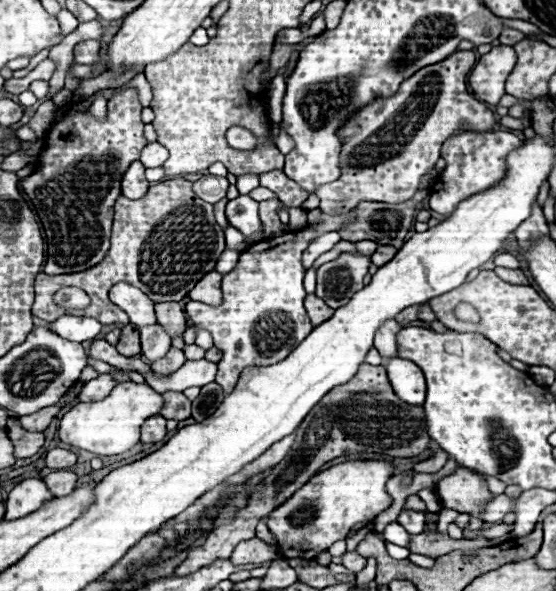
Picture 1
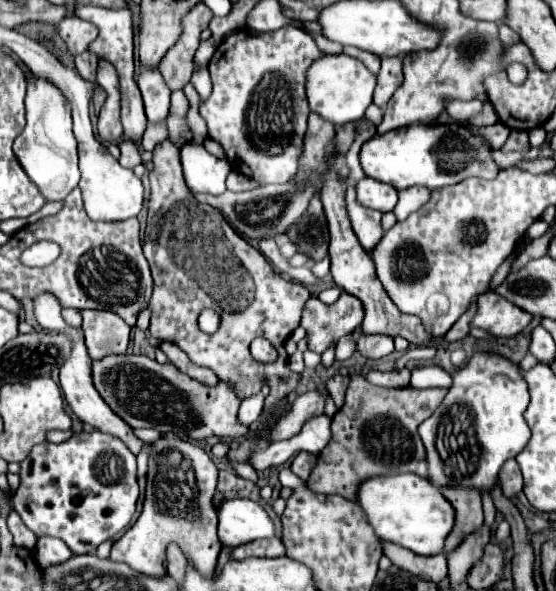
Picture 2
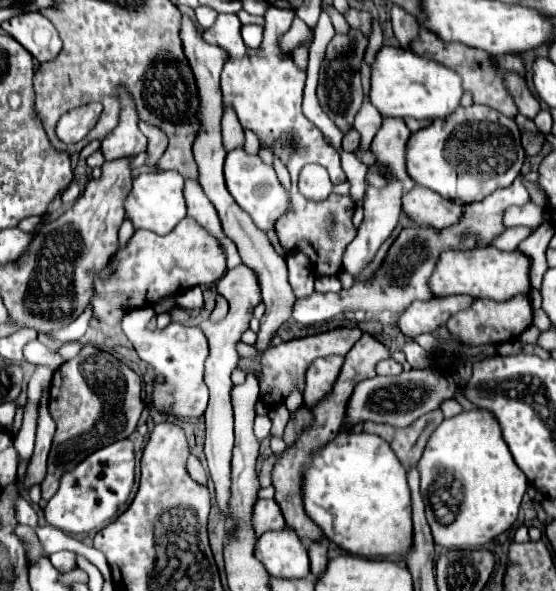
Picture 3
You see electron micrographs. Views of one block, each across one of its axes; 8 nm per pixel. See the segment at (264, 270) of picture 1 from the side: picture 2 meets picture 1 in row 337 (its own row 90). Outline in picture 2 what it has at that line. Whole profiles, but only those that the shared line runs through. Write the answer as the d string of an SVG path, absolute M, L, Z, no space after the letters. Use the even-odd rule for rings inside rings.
M294 26L276 32L242 28L218 46L210 60L214 88L198 110L206 120L208 136L224 148L236 172L254 178L262 186L284 184L298 172L310 112L306 72L322 56L326 54L318 48L316 40Z

